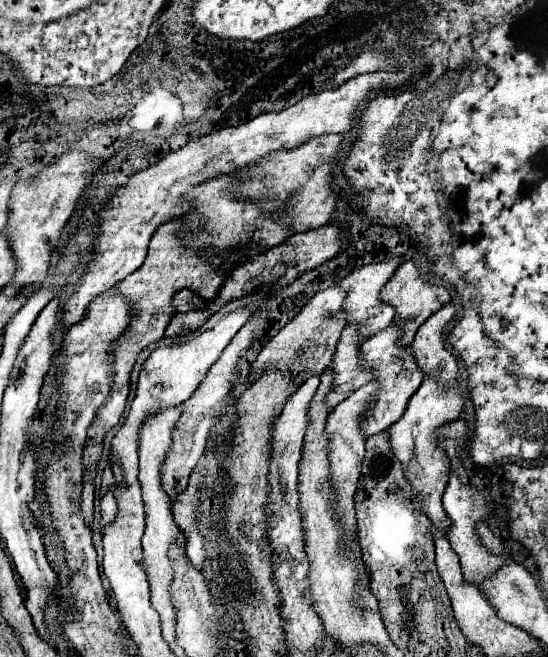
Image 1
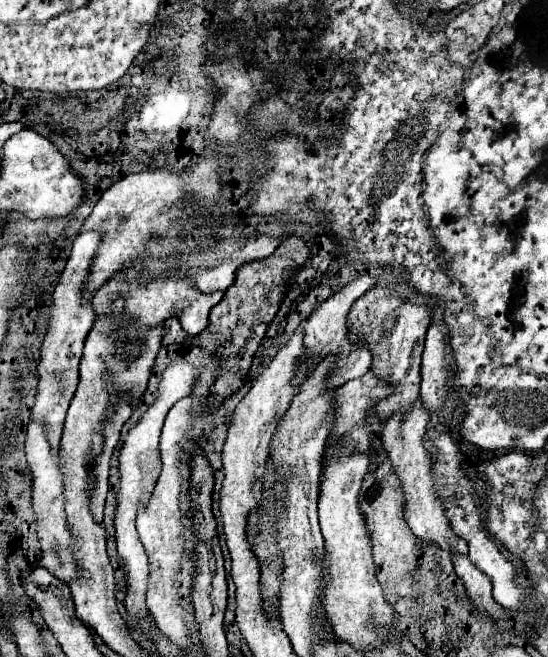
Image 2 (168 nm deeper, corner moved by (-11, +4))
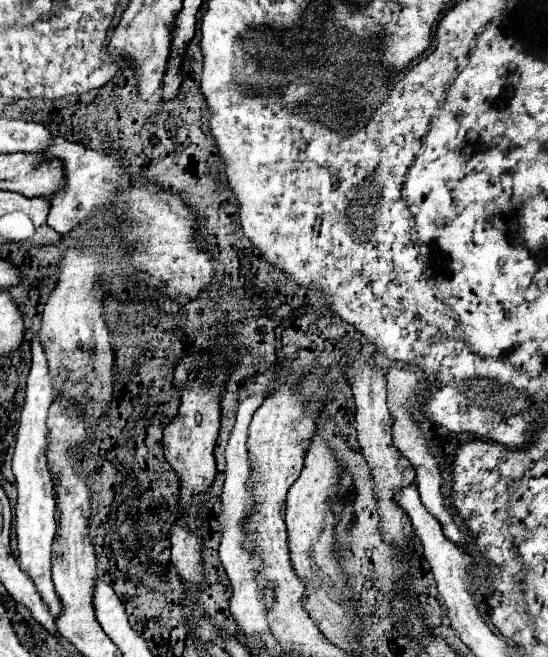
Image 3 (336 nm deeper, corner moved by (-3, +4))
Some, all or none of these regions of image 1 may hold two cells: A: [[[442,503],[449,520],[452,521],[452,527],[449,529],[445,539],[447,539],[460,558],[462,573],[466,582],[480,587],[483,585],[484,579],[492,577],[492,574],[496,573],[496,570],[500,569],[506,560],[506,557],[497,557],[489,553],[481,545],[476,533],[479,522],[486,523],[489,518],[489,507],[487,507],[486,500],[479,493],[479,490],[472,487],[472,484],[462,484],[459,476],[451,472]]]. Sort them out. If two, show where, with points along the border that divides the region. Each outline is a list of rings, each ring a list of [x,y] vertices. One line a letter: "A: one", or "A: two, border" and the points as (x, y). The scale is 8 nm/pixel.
A: one

